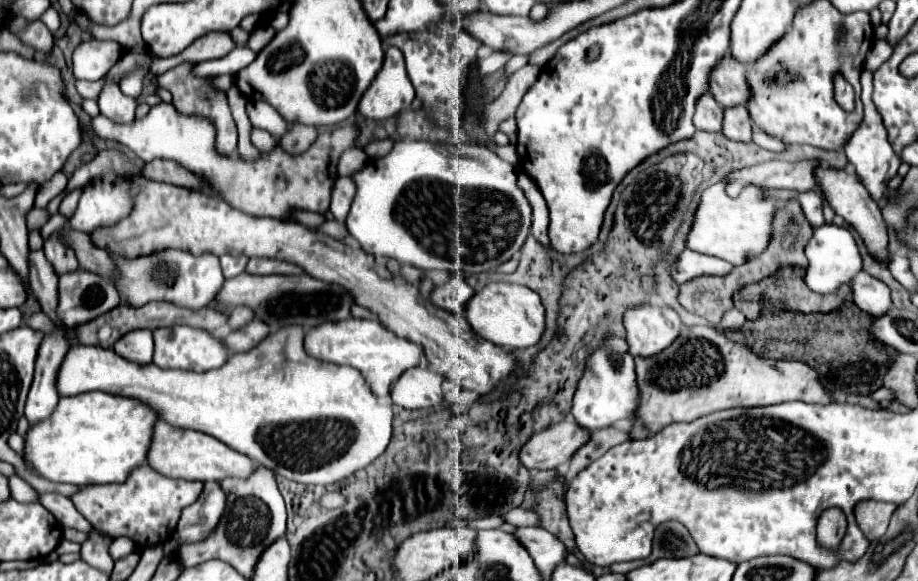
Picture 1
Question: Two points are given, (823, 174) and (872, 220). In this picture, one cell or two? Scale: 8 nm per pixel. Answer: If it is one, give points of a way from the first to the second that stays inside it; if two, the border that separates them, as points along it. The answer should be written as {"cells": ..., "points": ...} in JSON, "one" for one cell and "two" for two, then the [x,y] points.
{"cells":"one","points":[[846,196]]}

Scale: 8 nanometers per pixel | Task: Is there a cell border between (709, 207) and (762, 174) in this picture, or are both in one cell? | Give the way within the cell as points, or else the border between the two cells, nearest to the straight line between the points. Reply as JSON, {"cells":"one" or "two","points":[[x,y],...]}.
{"cells":"two","points":[[728,178],[731,179],[731,184],[727,187],[727,193],[731,197],[736,197],[742,191],[743,185],[755,184],[765,187]]}

